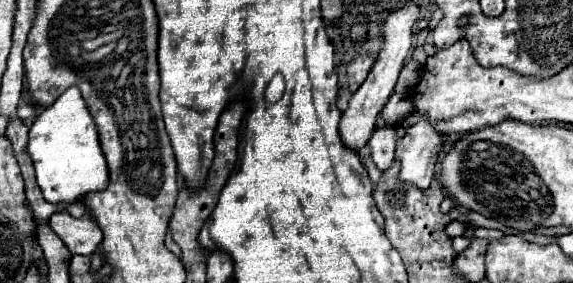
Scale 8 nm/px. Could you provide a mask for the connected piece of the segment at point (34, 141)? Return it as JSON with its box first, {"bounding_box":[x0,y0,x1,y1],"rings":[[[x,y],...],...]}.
{"bounding_box":[27,87,109,207],"rings":[[[69,87],[51,107],[43,109],[35,117],[29,129],[27,151],[35,165],[37,185],[49,203],[61,203],[67,207],[93,191],[103,191],[109,185],[109,167],[101,151],[97,125],[93,123],[77,87]]]}

